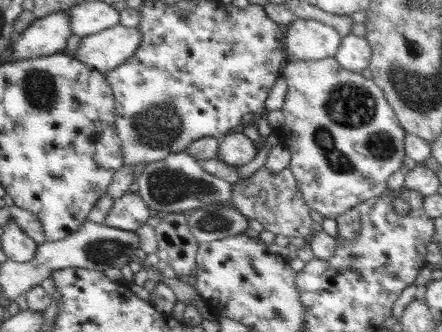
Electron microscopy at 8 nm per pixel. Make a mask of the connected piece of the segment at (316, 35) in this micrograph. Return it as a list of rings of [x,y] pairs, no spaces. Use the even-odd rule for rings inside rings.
[[[297,18],[285,30],[285,52],[287,62],[313,62],[323,58],[335,58],[341,34],[319,20],[301,20]]]

